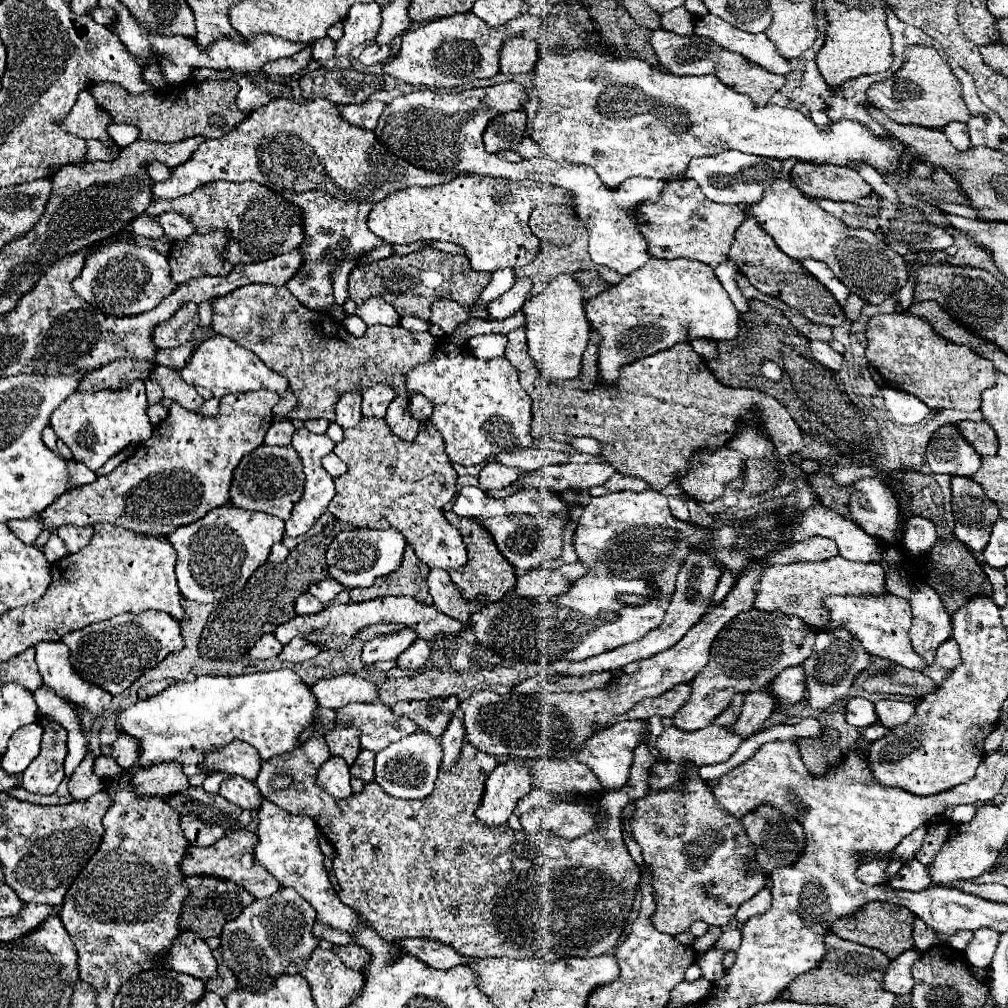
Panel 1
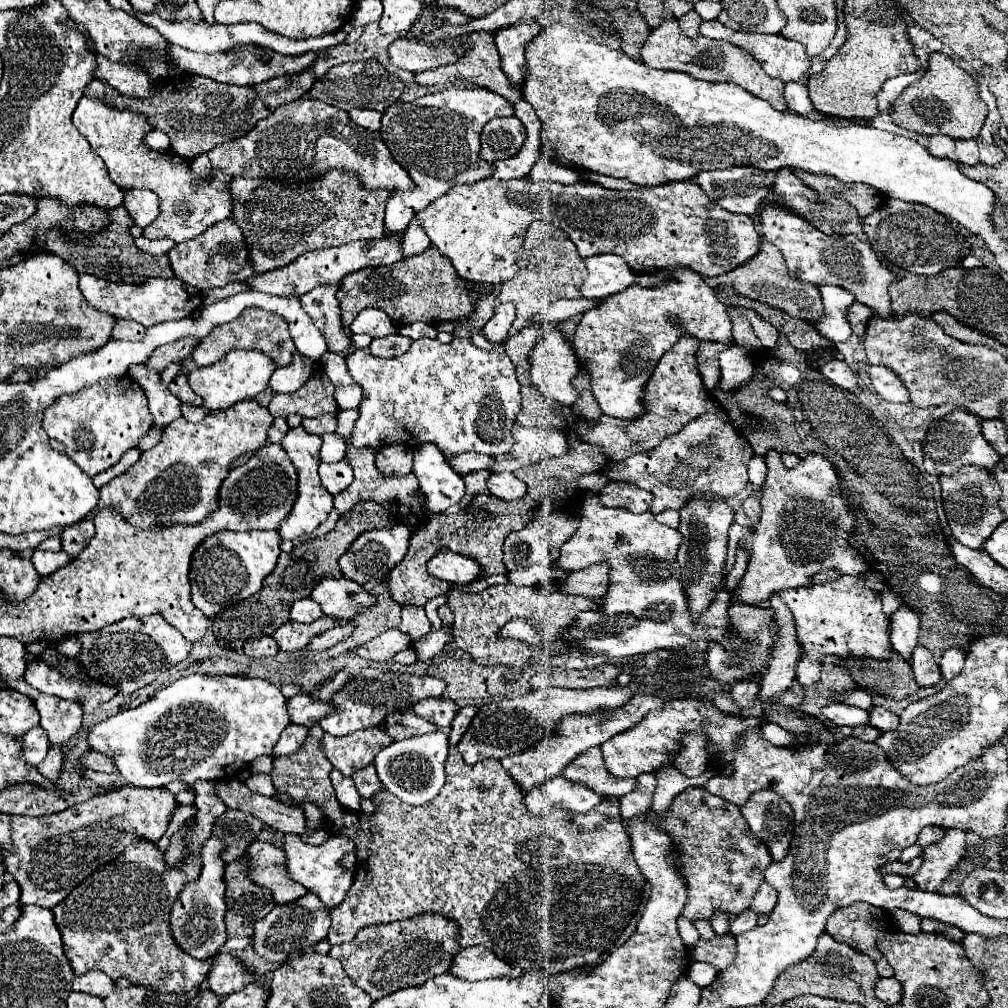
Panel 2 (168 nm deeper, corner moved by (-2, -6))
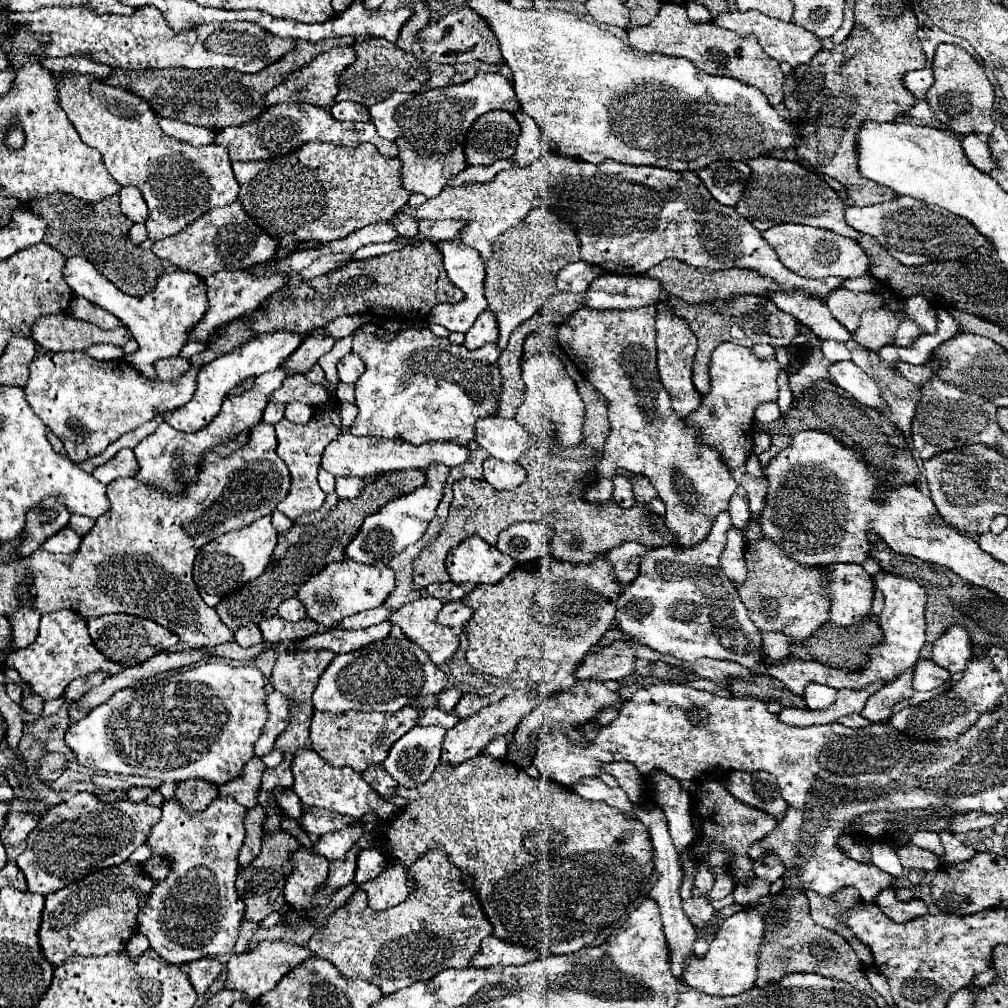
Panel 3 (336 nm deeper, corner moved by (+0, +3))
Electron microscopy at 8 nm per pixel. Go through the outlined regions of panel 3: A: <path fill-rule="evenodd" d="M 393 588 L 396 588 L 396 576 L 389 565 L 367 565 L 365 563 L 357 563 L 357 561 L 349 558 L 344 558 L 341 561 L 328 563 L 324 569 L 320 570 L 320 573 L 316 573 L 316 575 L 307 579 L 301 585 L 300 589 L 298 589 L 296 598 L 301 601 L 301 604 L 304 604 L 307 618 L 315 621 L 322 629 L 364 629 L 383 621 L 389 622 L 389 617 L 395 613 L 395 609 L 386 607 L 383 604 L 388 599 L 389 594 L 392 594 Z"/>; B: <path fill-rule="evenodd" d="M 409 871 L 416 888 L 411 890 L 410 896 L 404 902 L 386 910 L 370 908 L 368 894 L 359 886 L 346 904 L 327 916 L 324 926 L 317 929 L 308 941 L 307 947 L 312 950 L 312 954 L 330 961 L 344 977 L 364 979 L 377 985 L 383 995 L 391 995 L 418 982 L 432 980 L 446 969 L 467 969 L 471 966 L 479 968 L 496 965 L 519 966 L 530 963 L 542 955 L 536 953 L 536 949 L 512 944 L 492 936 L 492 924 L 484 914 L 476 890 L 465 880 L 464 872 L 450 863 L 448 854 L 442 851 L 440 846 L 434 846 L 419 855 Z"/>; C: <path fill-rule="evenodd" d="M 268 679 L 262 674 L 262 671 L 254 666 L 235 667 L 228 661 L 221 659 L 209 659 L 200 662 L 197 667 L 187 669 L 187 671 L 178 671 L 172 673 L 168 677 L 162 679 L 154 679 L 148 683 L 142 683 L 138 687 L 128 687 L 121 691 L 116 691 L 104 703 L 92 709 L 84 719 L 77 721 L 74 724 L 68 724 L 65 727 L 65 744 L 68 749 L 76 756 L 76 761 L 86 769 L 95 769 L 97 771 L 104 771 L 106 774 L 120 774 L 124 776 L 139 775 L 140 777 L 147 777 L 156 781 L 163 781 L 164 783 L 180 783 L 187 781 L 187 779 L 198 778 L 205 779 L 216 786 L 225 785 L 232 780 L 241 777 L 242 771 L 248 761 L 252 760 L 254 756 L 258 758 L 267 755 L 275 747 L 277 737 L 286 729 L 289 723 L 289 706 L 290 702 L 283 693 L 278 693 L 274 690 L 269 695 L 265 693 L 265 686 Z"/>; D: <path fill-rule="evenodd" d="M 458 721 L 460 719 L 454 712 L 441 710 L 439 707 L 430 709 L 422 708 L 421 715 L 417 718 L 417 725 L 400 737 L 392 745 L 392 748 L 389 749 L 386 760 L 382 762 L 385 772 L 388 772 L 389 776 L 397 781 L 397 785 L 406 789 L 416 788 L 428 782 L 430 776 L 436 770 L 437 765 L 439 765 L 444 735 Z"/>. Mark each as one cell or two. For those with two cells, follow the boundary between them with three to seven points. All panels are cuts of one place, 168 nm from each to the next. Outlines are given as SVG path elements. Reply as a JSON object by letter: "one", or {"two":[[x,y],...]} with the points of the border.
{"A":{"two":[[382,605],[380,604],[371,609],[346,616],[335,627]]},"B":{"two":[[491,935],[486,936],[481,941],[479,949],[471,958],[471,965]]},"C":{"two":[[267,695],[263,701],[266,706],[267,717],[254,743],[255,755]]},"D":{"two":[[417,724],[439,725],[447,729]]}}

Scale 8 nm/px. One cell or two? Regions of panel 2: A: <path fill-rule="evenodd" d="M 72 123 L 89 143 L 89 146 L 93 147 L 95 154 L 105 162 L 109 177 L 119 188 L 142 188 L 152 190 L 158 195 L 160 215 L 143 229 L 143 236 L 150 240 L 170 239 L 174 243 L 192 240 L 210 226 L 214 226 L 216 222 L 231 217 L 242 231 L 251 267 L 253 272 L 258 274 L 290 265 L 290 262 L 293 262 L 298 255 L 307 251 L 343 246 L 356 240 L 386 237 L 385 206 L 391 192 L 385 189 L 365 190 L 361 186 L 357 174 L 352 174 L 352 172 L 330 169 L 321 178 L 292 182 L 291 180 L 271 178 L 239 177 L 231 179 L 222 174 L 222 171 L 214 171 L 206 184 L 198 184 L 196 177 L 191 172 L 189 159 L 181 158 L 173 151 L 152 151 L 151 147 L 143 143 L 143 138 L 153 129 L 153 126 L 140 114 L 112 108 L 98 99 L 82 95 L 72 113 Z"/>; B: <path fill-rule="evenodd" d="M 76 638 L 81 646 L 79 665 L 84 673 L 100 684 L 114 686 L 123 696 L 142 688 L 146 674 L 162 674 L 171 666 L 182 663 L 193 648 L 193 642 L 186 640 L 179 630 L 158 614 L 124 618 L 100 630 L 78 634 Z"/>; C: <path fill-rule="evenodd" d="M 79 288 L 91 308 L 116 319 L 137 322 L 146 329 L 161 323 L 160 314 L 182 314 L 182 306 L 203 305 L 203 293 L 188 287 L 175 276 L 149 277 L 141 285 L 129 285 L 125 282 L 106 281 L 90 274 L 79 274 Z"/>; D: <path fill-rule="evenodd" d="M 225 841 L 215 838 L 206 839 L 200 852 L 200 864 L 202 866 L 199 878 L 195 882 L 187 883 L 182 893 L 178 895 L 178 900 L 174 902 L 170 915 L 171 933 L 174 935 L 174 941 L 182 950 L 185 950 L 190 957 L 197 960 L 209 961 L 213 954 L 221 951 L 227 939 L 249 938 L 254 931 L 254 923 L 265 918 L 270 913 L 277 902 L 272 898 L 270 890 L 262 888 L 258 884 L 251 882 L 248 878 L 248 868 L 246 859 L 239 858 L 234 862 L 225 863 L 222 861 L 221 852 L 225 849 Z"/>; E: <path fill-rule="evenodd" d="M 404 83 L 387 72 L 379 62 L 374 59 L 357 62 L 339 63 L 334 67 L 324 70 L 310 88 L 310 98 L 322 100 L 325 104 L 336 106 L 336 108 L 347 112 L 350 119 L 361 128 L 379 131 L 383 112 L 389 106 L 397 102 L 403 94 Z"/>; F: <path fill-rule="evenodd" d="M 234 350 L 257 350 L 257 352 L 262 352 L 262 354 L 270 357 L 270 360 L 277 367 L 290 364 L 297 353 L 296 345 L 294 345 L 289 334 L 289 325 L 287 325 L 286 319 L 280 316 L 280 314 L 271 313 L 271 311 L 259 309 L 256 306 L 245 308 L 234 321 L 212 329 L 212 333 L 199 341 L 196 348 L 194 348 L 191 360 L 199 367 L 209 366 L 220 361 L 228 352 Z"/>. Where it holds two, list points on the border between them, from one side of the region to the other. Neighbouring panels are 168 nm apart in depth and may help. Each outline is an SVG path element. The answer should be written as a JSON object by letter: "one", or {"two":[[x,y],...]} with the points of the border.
{"A":{"two":[[231,179],[226,186],[230,197],[231,216]]},"B":"one","C":"one","D":{"two":[[225,863],[222,877],[225,904],[224,927],[227,938]]},"E":{"two":[[347,112],[354,108],[370,108],[382,113]]},"F":"one"}

